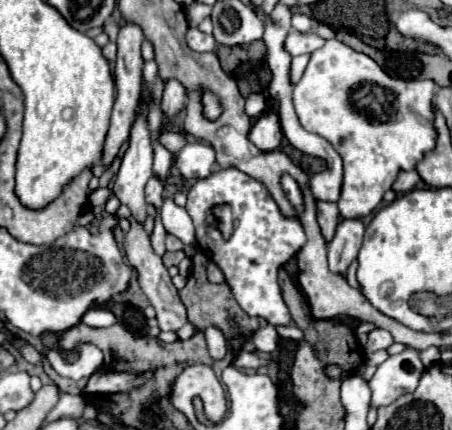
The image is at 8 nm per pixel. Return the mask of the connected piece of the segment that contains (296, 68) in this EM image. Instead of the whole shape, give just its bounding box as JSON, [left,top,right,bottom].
[291,55,309,83]

